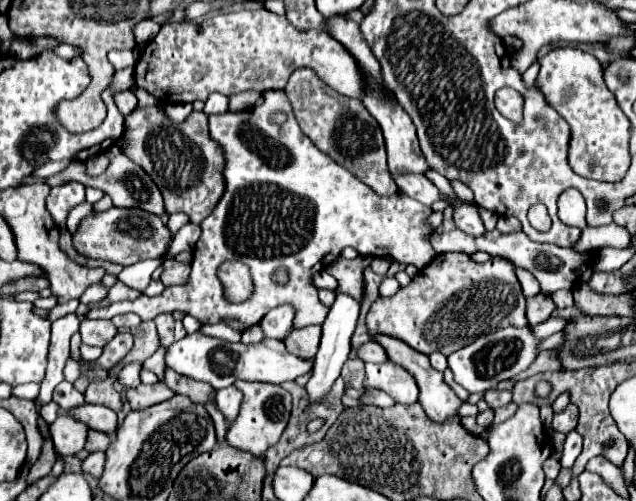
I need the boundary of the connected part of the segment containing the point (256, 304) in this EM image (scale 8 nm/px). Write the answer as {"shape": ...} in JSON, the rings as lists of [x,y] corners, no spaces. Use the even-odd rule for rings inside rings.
{"shape":[[[268,92],[264,98],[264,104],[254,106],[250,110],[242,112],[224,112],[224,114],[212,114],[208,116],[208,128],[210,128],[210,138],[218,142],[224,150],[224,194],[212,214],[202,220],[200,228],[202,234],[198,238],[193,248],[192,274],[190,280],[184,286],[172,286],[166,288],[160,296],[148,298],[146,294],[140,294],[140,298],[132,302],[114,302],[108,308],[98,308],[98,306],[88,306],[88,312],[84,314],[88,320],[112,320],[118,314],[134,312],[142,320],[152,320],[162,312],[174,312],[180,310],[184,314],[192,314],[198,318],[202,324],[216,324],[216,322],[226,322],[234,330],[248,330],[250,326],[258,324],[260,318],[266,316],[268,310],[282,306],[282,304],[292,304],[296,308],[296,328],[304,328],[310,324],[322,324],[328,308],[320,304],[316,290],[310,284],[312,272],[316,272],[316,264],[324,264],[332,260],[332,254],[340,254],[346,246],[352,246],[358,250],[362,256],[392,256],[404,266],[416,266],[418,270],[426,268],[432,258],[436,256],[432,246],[428,246],[428,240],[424,240],[428,234],[434,230],[426,226],[426,216],[430,216],[430,208],[420,206],[420,202],[404,198],[404,194],[394,194],[388,198],[376,198],[372,190],[354,178],[344,166],[336,164],[332,158],[328,158],[324,152],[316,150],[310,138],[302,134],[302,130],[296,124],[290,100],[284,92]],[[274,112],[286,112],[288,120],[282,126],[274,126],[268,122],[268,116]],[[224,260],[240,260],[250,268],[254,292],[250,298],[244,302],[228,302],[222,298],[222,284],[216,276],[218,266]],[[284,268],[288,274],[286,284],[272,282],[272,274]]]}

